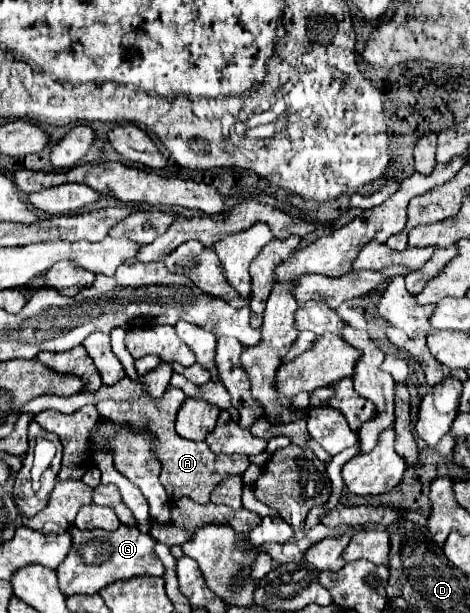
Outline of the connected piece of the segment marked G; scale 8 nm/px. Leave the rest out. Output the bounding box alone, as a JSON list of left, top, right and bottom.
[58,524,164,596]

